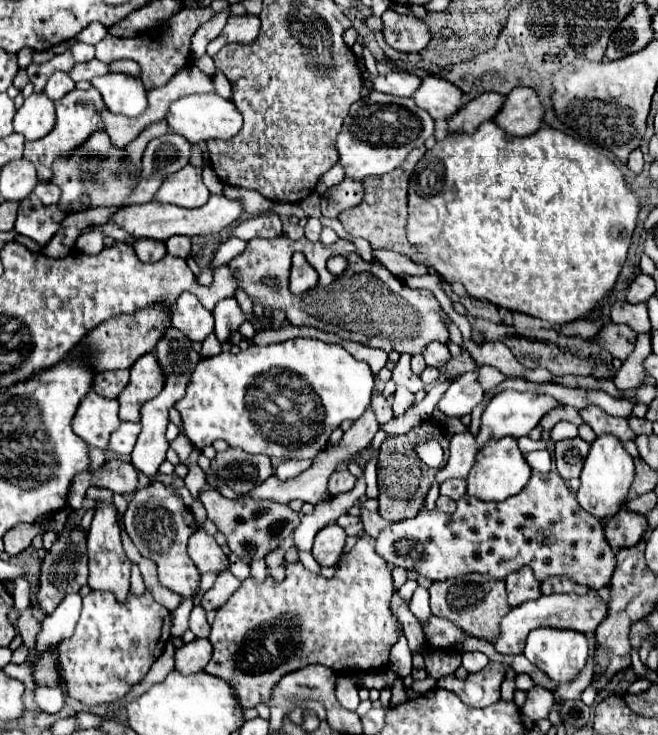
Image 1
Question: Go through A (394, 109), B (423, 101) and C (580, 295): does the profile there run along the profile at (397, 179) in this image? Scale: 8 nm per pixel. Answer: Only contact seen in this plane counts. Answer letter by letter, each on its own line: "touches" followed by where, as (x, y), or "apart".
A: touches (396, 166)
B: apart
C: touches (407, 206)

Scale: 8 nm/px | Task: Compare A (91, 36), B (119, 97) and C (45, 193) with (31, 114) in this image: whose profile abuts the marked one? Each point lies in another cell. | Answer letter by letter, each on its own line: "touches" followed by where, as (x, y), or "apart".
A: apart
B: apart
C: apart

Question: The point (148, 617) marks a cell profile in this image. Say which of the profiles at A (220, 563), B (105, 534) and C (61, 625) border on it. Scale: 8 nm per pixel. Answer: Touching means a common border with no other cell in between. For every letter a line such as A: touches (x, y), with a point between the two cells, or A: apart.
A: apart
B: touches (113, 594)
C: touches (75, 625)

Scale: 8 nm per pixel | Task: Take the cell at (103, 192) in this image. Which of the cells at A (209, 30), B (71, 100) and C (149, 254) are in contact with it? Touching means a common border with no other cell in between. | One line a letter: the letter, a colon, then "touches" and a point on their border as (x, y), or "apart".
A: apart
B: touches (71, 153)
C: apart

